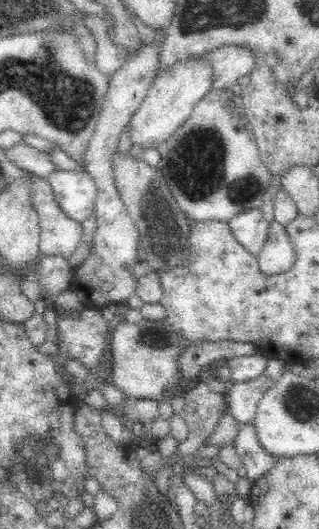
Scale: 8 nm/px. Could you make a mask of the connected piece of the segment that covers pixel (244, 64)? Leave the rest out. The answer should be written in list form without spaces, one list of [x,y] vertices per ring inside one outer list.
[[[238,45],[223,46],[202,57],[212,65],[212,87],[218,90],[237,87],[238,79],[250,74],[256,64],[256,53]]]

